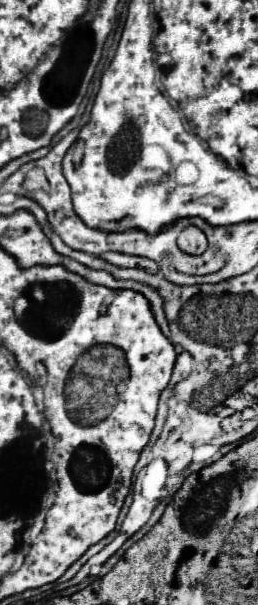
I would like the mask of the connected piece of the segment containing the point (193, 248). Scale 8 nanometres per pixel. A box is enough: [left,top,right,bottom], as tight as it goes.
[178,225,208,255]

